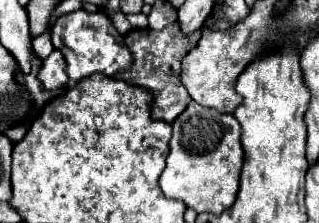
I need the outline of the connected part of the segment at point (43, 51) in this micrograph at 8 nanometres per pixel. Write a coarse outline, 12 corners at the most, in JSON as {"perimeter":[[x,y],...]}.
{"perimeter":[[48,31],[32,41],[34,53],[40,59],[54,49]]}

